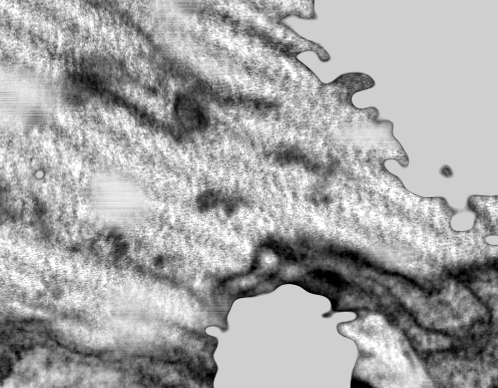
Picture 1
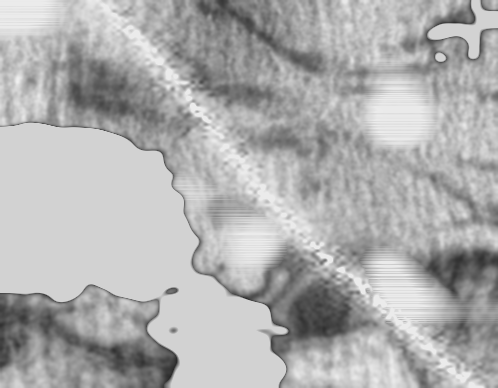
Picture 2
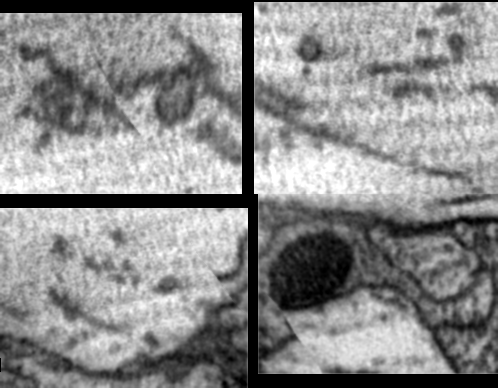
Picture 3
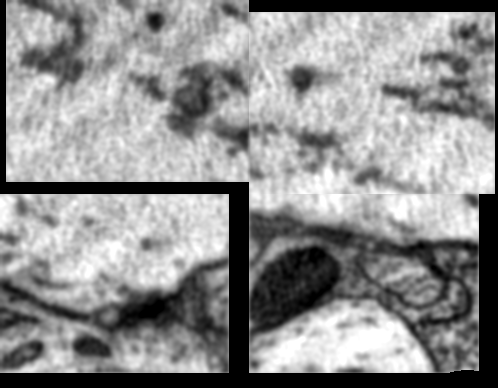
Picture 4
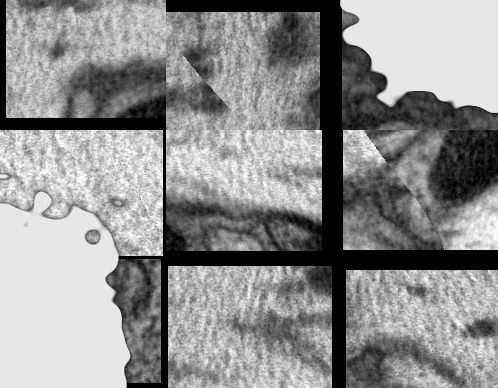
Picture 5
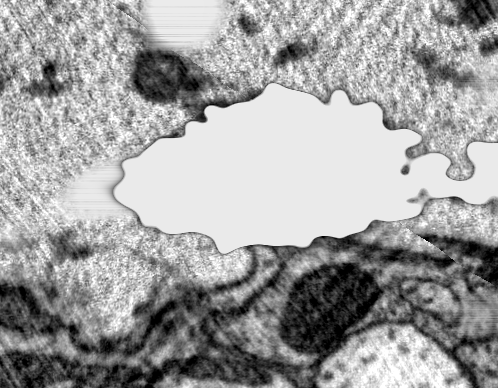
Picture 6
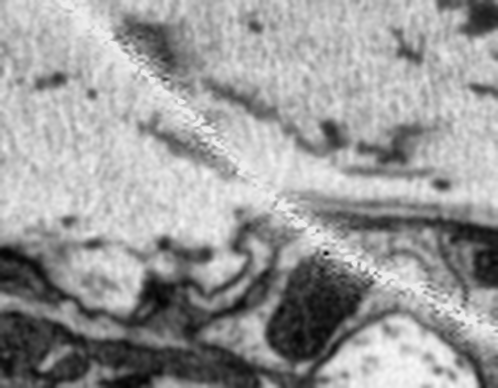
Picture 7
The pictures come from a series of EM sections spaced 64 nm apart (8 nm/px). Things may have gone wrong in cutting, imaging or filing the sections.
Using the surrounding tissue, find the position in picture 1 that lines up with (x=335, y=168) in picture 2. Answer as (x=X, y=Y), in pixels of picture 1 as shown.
(x=345, y=183)

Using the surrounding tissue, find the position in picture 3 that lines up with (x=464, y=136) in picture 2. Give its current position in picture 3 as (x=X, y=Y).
(x=483, y=139)

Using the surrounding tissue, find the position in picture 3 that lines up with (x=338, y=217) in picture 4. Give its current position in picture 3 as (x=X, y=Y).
(x=353, y=195)

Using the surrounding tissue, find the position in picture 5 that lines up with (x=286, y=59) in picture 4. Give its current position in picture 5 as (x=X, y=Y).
(x=475, y=310)

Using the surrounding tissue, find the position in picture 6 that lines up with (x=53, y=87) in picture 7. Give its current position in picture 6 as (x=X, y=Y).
(x=38, y=93)

